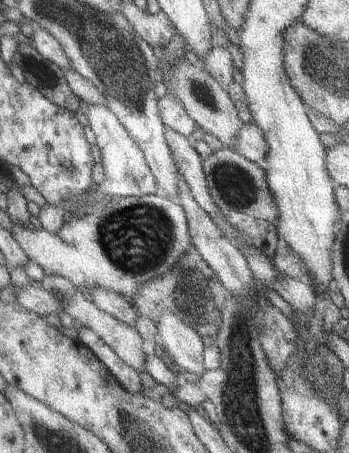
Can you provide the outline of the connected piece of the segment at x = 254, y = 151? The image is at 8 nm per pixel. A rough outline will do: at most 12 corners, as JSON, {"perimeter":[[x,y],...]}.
{"perimeter":[[245,123],[232,149],[269,168],[265,130]]}

